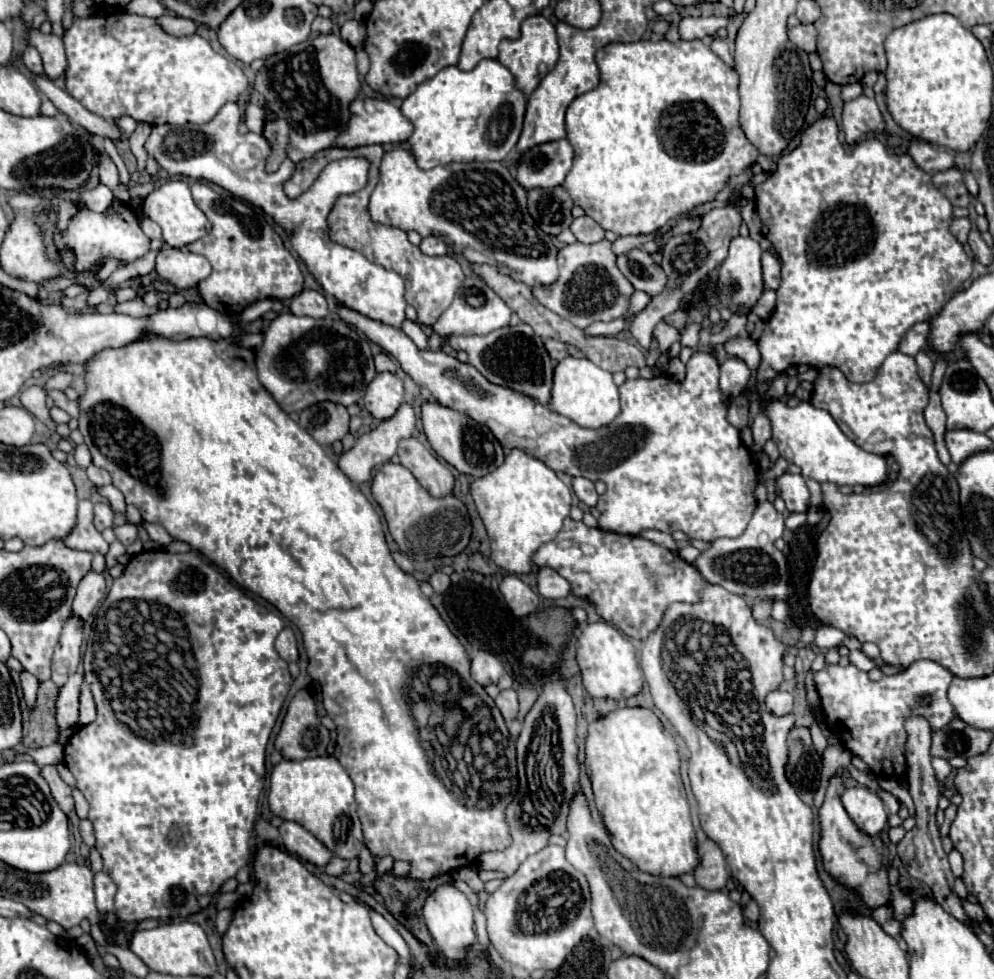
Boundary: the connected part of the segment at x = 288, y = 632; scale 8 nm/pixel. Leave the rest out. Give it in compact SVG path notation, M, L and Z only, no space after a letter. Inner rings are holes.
M284 627L280 635L276 637L276 651L284 661L298 661L298 647L296 647L296 637L290 627Z

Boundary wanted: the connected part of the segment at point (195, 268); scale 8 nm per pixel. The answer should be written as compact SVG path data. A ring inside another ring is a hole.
M164 245L156 255L156 273L172 283L176 289L188 289L198 285L210 275L212 267L206 257L194 255L190 251L180 251Z

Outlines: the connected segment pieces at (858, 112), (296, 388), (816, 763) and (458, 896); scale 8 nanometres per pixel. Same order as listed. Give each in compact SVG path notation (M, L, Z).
M860 95L848 103L844 103L844 131L846 141L854 143L864 133L886 133L886 123L882 119L882 113L874 99L868 99L866 95Z
M280 313L264 331L264 343L256 353L258 381L286 411L300 411L320 401L336 401L350 407L362 401L376 369L370 343L352 325L324 317L296 317Z
M794 727L788 735L788 749L790 749L790 759L786 765L788 781L796 789L798 797L806 805L812 805L814 793L820 785L822 761L812 745L810 731L804 727Z
M446 883L440 885L424 903L424 923L440 951L440 955L448 961L448 963L456 963L456 961L464 961L468 949L472 947L472 943L476 941L476 933L474 933L474 919L472 919L472 905L466 899L464 893L460 893L454 885Z

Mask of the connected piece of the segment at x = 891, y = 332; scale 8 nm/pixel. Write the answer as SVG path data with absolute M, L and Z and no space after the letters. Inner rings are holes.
M820 117L816 123L808 127L808 131L802 135L800 147L796 147L790 155L782 155L778 159L778 171L764 183L756 185L756 211L762 221L762 233L766 239L772 241L774 237L774 249L780 255L782 261L782 283L776 301L776 309L768 319L768 327L764 329L758 347L762 353L762 363L758 369L758 381L772 379L776 373L784 373L792 365L812 365L814 369L822 369L824 365L838 367L850 381L854 383L866 383L872 381L876 371L880 369L882 361L888 357L888 353L896 351L904 333L916 323L926 321L928 317L934 317L946 301L956 295L960 285L970 277L972 273L972 259L966 255L964 247L950 235L950 213L952 205L950 201L932 185L932 177L922 171L910 155L894 155L890 157L886 153L886 147L878 139L868 139L868 143L856 145L852 151L846 149L846 145L838 139L838 125L832 117Z

